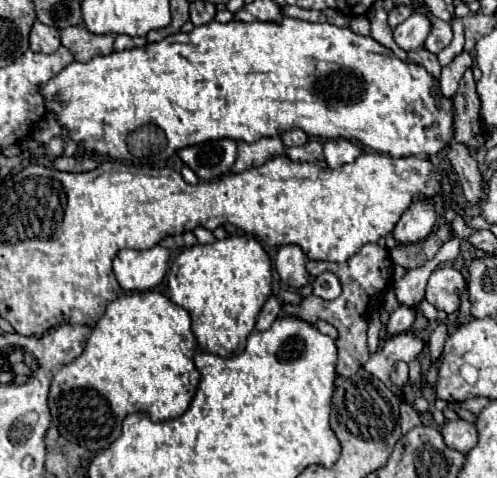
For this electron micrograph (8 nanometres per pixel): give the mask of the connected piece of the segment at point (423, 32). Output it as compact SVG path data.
M411 14L403 24L393 28L393 38L403 50L417 50L425 44L429 30L431 22L423 14Z

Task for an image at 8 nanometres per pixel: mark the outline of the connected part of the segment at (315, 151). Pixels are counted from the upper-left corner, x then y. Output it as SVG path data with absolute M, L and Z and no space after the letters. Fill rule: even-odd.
M309 140L305 146L299 148L287 148L285 154L293 160L303 160L303 162L315 162L323 160L323 144L319 140Z

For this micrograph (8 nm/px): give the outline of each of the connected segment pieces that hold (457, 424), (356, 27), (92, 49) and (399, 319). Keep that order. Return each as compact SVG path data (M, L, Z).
M445 420L441 424L441 436L449 448L459 452L469 452L477 444L475 426L463 420Z
M355 16L351 20L351 30L355 34L361 34L361 36L369 36L371 34L371 24L367 20L367 16Z
M69 26L61 30L61 44L75 56L77 62L89 62L97 54L111 54L113 52L113 34L95 36L89 34L83 26Z
M399 306L391 318L389 318L389 324L387 324L387 330L389 334L401 334L401 332L409 332L409 328L415 324L415 310L409 308L409 306Z

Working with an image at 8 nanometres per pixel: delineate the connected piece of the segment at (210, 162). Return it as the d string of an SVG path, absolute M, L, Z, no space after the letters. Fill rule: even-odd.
M231 138L211 140L183 148L179 156L199 176L199 180L215 180L233 168L237 160L237 142Z

